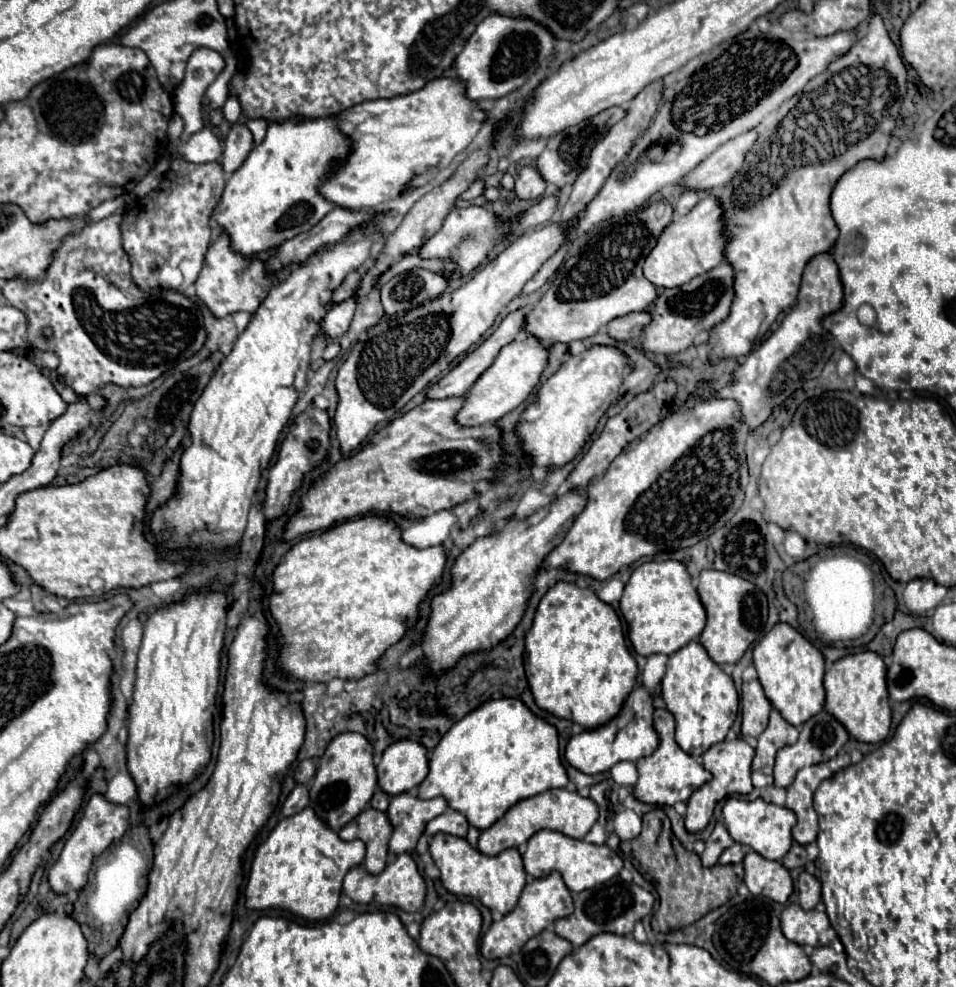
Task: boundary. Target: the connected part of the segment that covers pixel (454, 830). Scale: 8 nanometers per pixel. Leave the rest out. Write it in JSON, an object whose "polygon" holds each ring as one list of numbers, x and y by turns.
{"polygon":[[447,809,445,813,441,813,439,817,435,817,433,821,427,823,425,833,431,837,435,833,449,833,449,835,457,835,457,837,465,837,469,829,469,823,465,819,463,813,455,811,455,809]]}

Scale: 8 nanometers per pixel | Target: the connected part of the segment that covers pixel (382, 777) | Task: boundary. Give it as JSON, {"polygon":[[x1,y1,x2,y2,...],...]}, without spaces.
{"polygon":[[411,739,395,741,383,751,383,759,377,765,379,787,387,795,399,795,421,785,429,773,427,749]]}

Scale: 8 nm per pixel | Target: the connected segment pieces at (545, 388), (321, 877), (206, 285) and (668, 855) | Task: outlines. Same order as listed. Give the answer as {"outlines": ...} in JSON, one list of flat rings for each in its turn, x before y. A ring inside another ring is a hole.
{"outlines":[[[593,345,581,355,571,355,567,363,551,375,539,389,535,401,519,419,523,451,533,457,535,465,547,469,569,463,593,435,599,419,619,397,629,357,611,345]],[[311,807,285,817,257,847,245,889,249,909,281,907,305,919,327,919,339,905,345,873,363,863,365,843,343,841]],[[217,229,215,239,211,241,209,251,205,255,205,263,199,273,199,279,195,281,197,297,213,311,215,317,225,317,225,315,231,315,237,311,255,313,259,309,259,305,263,303,263,299,269,295,271,287,279,285,281,279,291,271,291,267,293,265,285,265,283,271,279,271,277,275,269,275,265,261,249,259,247,255,235,251,231,247,231,239,225,233,225,229]],[[655,807,649,813,643,815,643,831,637,839,631,839,631,851,629,859,637,867,637,871,647,879,655,881,655,889,659,893,659,911,651,919,653,931,673,931,679,927,687,927,695,921,699,921,709,911,725,905,735,893,737,885,741,883,737,873,733,871,733,865,715,865,715,873,707,873,701,865,701,859,695,851,687,851,675,835,669,831,667,815,663,809]]]}

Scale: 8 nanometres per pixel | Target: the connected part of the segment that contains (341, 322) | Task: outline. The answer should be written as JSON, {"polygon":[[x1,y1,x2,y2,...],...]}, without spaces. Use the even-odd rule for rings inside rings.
{"polygon":[[351,297,339,305,333,305,327,315,323,317,321,321,321,335,325,339,337,339,341,337,347,329,349,329,349,323,353,319,353,313,355,313,355,305,357,305,357,299]]}

